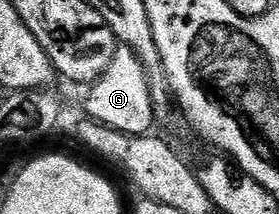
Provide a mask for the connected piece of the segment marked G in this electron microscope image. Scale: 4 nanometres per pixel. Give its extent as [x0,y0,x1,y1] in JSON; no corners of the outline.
[88,45,157,136]

